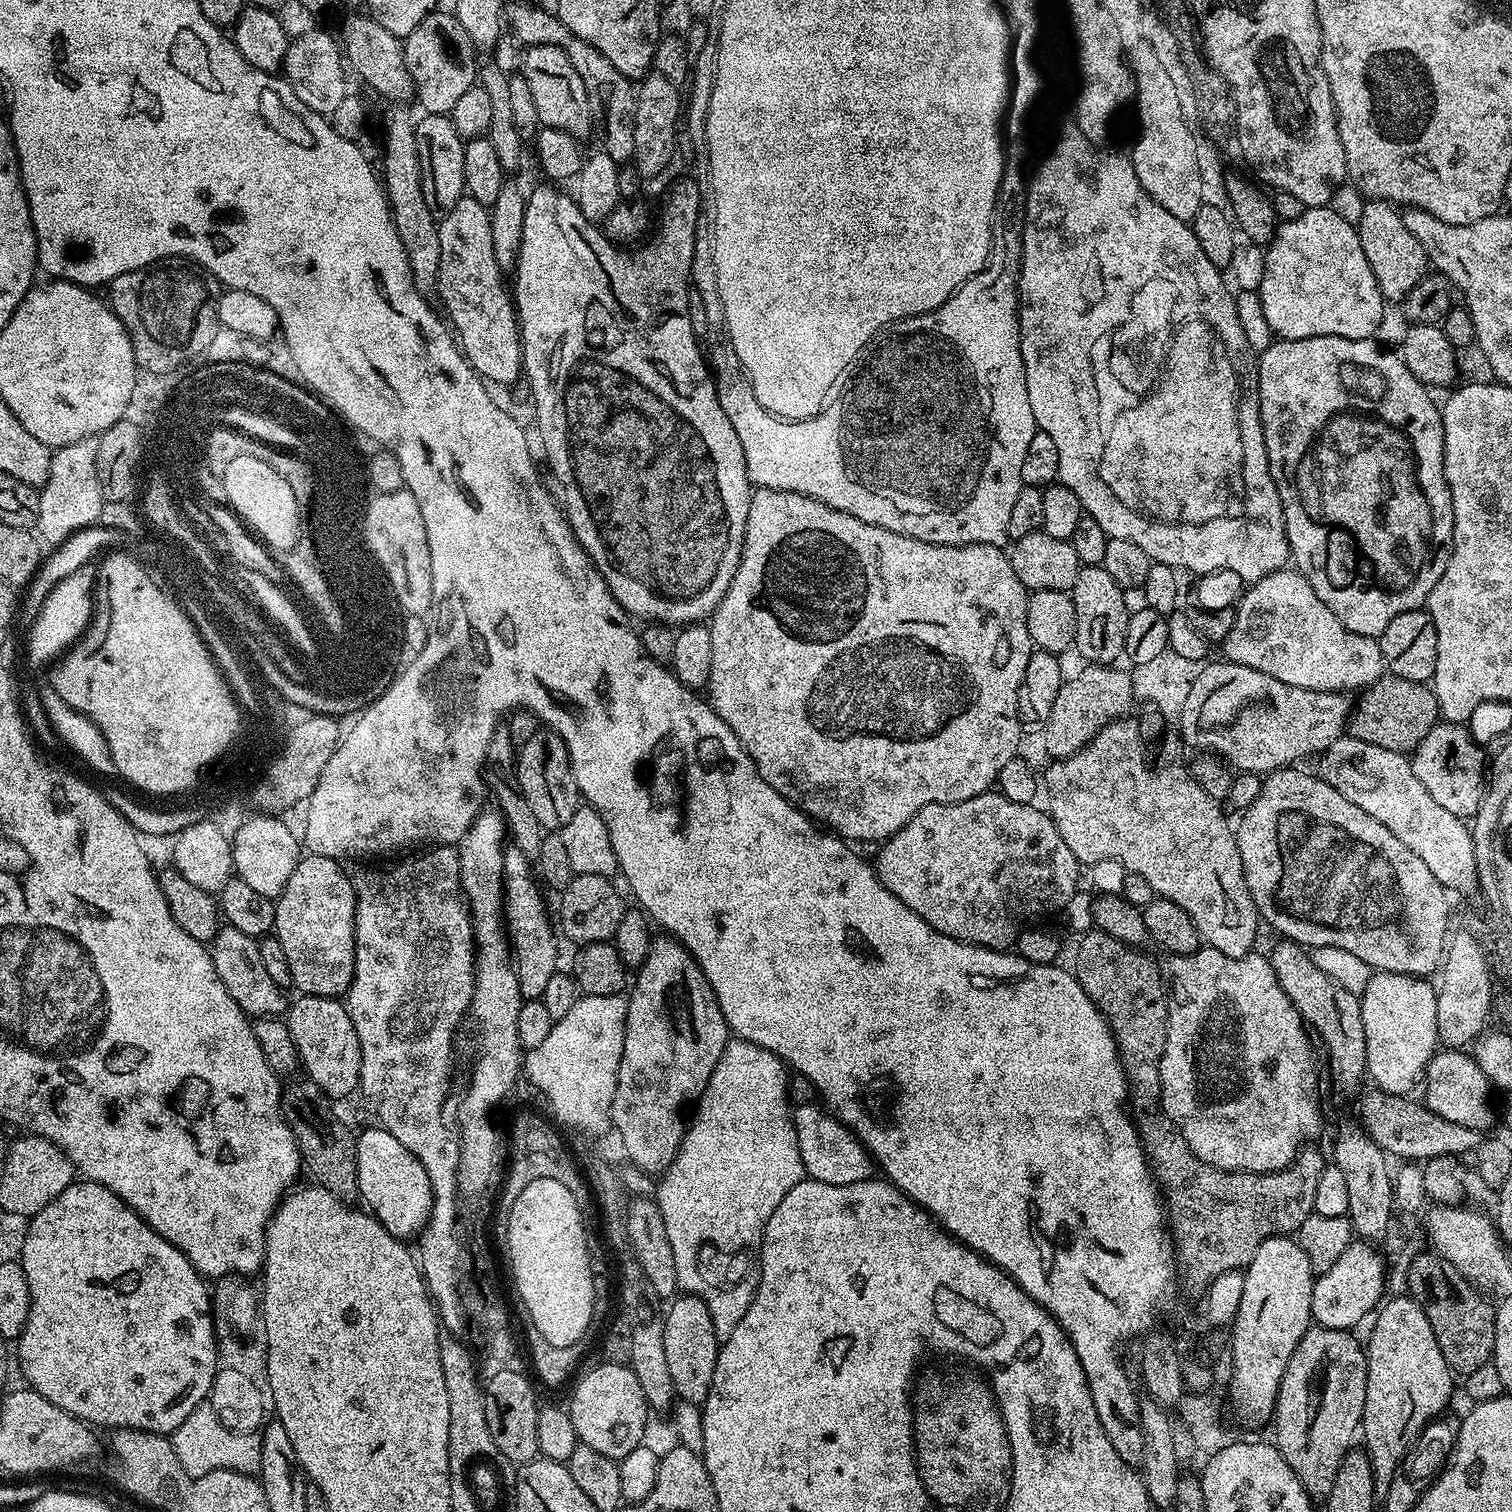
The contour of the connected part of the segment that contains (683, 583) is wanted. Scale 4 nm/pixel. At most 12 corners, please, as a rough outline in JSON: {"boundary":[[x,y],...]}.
{"boundary":[[699,190],[620,252],[527,193],[514,303],[576,541],[707,621],[754,485],[688,317]]}

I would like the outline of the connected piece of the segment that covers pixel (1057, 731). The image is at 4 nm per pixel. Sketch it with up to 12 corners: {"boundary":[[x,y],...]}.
{"boundary":[[1088,664],[1065,680],[1042,726],[1062,759],[1123,717],[1131,673]]}

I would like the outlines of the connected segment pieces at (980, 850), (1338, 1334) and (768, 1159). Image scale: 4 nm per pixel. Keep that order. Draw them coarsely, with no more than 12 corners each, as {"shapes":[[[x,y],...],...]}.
{"shapes":[[[1035,803],[922,806],[876,877],[947,936],[1015,945],[1082,865]],[[1309,1327],[1282,1374],[1274,1443],[1327,1500],[1362,1428],[1368,1358]],[[729,1039],[654,1199],[680,1288],[805,1179],[789,1069]]]}

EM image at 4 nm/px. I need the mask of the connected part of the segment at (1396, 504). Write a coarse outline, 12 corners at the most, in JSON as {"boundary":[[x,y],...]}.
{"boundary":[[1276,338],[1291,563],[1353,634],[1427,605],[1433,393],[1375,339]]}

